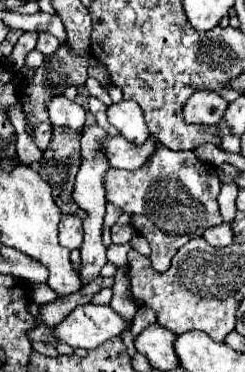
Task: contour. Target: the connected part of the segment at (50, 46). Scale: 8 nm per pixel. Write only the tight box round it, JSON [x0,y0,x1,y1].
[37,33,59,55]

